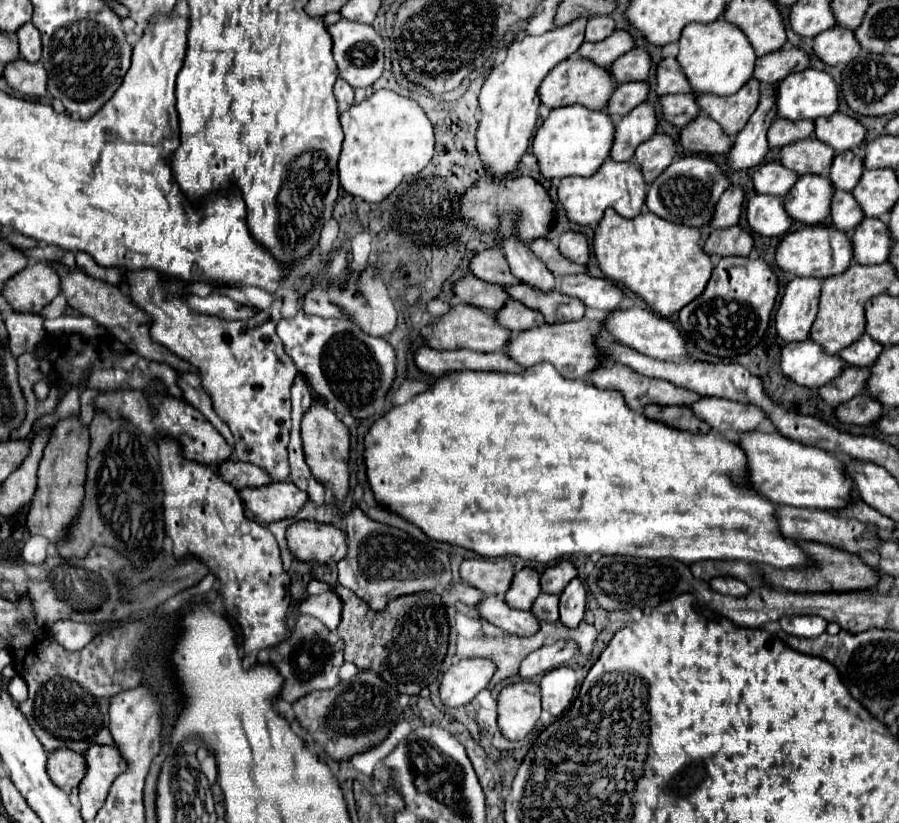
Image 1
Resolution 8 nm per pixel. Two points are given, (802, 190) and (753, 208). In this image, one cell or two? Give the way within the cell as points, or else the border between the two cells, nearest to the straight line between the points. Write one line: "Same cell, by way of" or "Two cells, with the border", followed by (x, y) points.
Two cells, with the border (782, 198), (785, 211), (789, 214), (789, 217), (791, 217), (791, 219), (795, 223)

